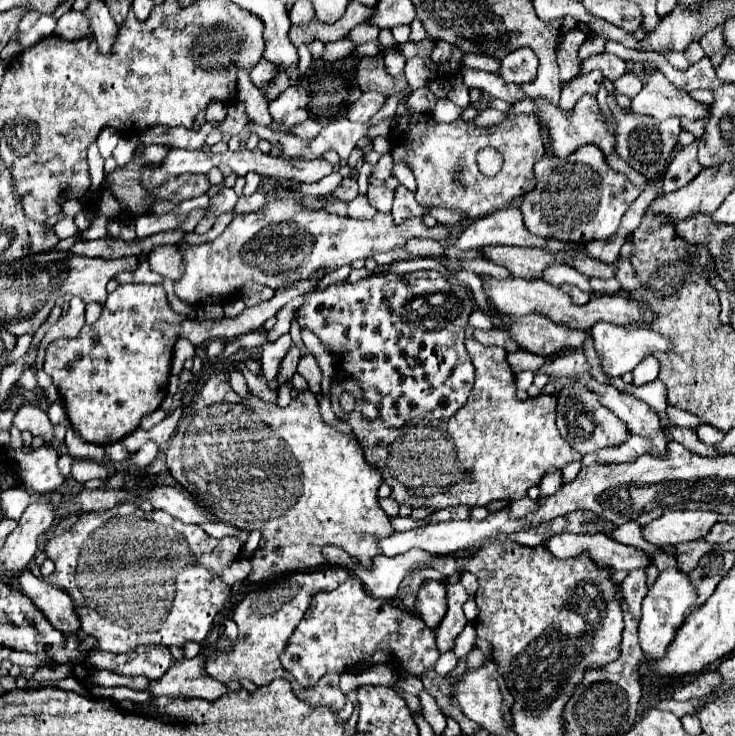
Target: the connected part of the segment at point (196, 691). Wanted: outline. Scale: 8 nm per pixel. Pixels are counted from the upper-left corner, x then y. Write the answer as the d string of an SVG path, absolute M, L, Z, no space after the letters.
M199 654L195 658L185 658L183 662L171 666L163 678L151 684L149 692L155 696L183 696L183 698L205 698L215 700L223 696L223 684L215 682L205 673L207 654Z

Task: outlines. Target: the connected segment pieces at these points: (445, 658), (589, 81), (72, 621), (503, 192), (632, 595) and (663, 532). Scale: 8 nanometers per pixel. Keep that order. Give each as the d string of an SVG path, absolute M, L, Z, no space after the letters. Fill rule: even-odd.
M449 650L449 652L445 652L445 654L439 656L439 660L435 664L435 672L437 674L449 674L455 666L457 666L457 656Z
M593 70L593 72L589 72L589 74L583 74L583 76L573 78L573 80L561 90L559 106L563 106L563 110L571 110L571 106L577 102L577 98L579 98L581 94L593 94L593 92L597 92L603 80L605 80L605 76L603 76L601 70Z
M23 570L19 574L19 590L33 598L35 606L47 614L49 622L53 626L63 626L63 630L79 630L79 618L73 610L73 602L67 596L67 592L51 586L43 578L35 578L29 570Z
M365 58L357 66L357 82L361 90L403 94L397 107L397 124L389 134L391 156L395 162L405 162L413 170L417 180L415 198L421 206L443 206L449 210L459 210L467 216L467 220L475 220L483 214L491 214L491 210L499 210L499 206L505 206L517 196L523 196L527 190L535 188L533 164L545 154L539 120L535 116L507 116L503 122L489 128L479 128L465 120L439 124L426 112L417 112L405 106L412 92L403 76L393 78L387 74L383 58ZM487 146L499 150L503 156L501 172L493 178L483 176L475 162L477 152Z
M643 568L629 570L627 578L621 582L621 588L625 592L625 598L627 598L631 614L639 620L641 600L643 600L643 594L647 594L647 574L645 574L645 570Z
M683 510L665 512L643 528L643 538L657 546L673 546L677 542L699 540L719 520L717 512L705 510Z

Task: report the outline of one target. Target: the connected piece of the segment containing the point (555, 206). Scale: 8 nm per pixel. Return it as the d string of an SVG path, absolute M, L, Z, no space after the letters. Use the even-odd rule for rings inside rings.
M581 146L567 158L545 154L535 164L535 176L543 178L543 184L523 196L521 212L525 228L543 238L555 238L561 242L607 242L619 228L623 214L639 196L639 188L623 174L609 168L605 154L597 146ZM559 170L573 170L571 178L561 176Z

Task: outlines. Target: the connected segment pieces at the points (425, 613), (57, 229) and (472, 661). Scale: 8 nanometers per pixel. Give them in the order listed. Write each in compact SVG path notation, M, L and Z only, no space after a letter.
M425 580L417 592L415 608L419 610L423 622L429 628L435 628L443 614L447 612L447 598L445 598L445 586L437 580Z
M65 216L61 222L57 222L57 224L53 226L53 232L55 232L59 238L69 238L69 236L75 236L79 230L77 230L73 218L71 218L71 216Z
M474 647L471 652L467 655L467 669L473 670L473 668L479 668L487 662L488 658L479 650Z

